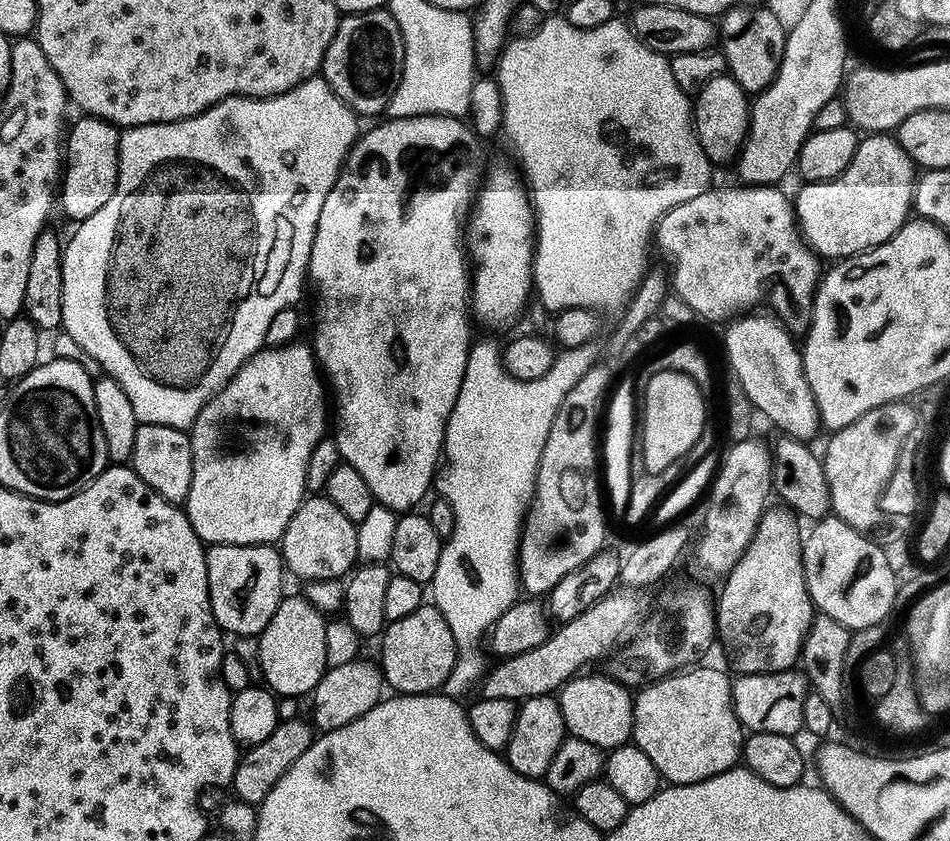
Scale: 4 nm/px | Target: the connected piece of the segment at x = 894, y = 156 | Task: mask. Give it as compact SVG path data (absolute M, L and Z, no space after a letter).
M865 135L856 145L854 158L850 158L850 166L846 166L842 174L838 174L833 180L805 183L804 189L794 196L796 222L800 225L800 234L817 256L821 258L829 256L829 261L832 262L870 250L886 242L909 220L913 211L912 199L917 179L918 165L912 161L910 154L906 154L906 150L902 150L895 135Z

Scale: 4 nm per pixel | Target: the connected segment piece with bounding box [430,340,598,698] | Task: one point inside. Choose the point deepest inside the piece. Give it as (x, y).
(495, 435)

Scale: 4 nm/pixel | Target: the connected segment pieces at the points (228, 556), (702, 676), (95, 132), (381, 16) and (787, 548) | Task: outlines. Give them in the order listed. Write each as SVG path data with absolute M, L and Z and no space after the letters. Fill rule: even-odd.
M214 544L205 551L210 606L221 633L259 637L285 595L284 557L271 544Z
M693 666L641 687L632 709L632 740L654 762L668 784L714 778L741 763L746 732L732 705L730 676L716 668Z
M87 114L79 117L76 125L66 132L66 143L62 148L62 179L58 185L58 208L72 219L79 222L90 218L114 194L118 182L118 150L120 149L121 129L116 125L99 120L97 116Z
M383 7L345 15L337 23L334 38L324 51L322 76L357 117L379 117L387 109L402 73L403 39L394 18Z
M775 506L769 507L763 518L760 519L760 525L756 527L756 533L754 538L750 542L750 546L742 554L742 558L737 562L732 571L729 572L724 581L724 589L721 590L720 596L718 592L718 599L715 601L714 607L716 609L716 631L718 633L719 643L724 643L724 652L728 655L728 660L737 669L735 670L739 675L752 675L752 674L762 674L763 672L780 672L791 669L793 665L799 661L800 651L804 645L804 639L806 634L810 630L812 625L812 617L814 615L814 605L810 594L808 593L808 587L806 586L806 578L804 577L804 554L802 551L802 528L800 528L796 523L798 523L797 517L793 515L787 507L779 506L780 508L775 508Z

